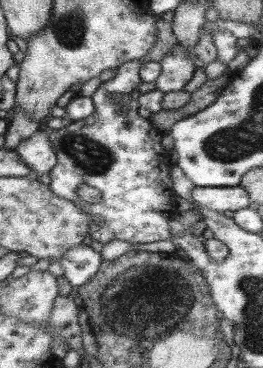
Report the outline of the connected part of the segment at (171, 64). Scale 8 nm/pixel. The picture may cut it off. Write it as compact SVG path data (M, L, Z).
M176 44L172 51L159 61L160 74L154 84L160 92L168 93L180 90L192 78L196 67L185 56L190 53L190 49L183 47Z

